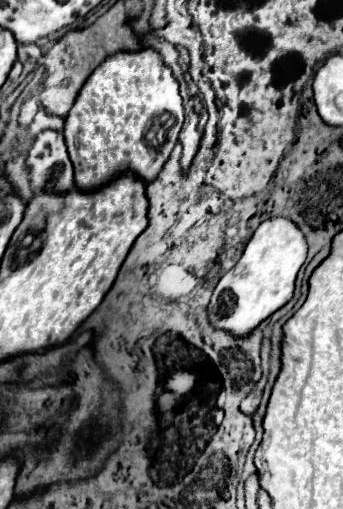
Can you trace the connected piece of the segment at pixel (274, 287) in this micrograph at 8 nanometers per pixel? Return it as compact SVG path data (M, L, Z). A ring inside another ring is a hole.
M270 218L258 226L238 264L220 278L208 304L208 322L232 338L248 338L264 320L294 296L296 274L306 260L306 240L288 218Z

